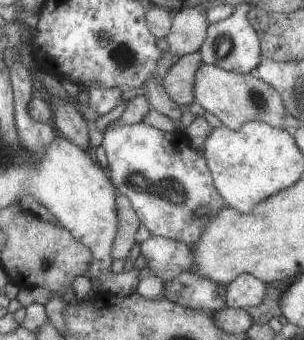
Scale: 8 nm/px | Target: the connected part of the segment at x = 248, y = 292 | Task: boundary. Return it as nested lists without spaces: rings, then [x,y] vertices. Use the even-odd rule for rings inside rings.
[[[250,274],[239,275],[234,282],[226,285],[226,305],[228,308],[258,307],[266,297],[269,285]]]

